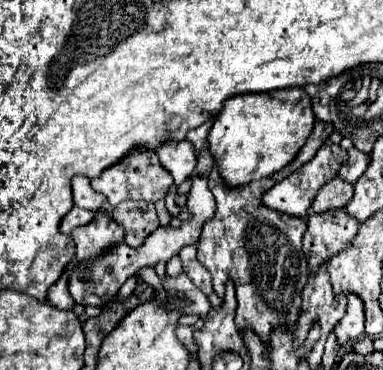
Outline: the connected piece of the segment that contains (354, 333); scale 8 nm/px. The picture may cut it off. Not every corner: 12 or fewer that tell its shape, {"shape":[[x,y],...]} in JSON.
{"shape":[[347,295],[347,313],[333,331],[339,345],[365,333],[363,301]]}

